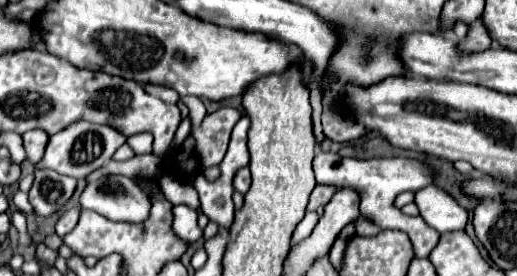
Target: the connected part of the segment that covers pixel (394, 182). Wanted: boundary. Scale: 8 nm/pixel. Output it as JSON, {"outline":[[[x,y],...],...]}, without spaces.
{"outline":[[[320,152],[314,156],[314,174],[316,174],[318,184],[334,186],[338,190],[340,188],[356,190],[360,200],[362,200],[362,214],[368,216],[370,220],[374,220],[374,224],[378,224],[382,228],[406,232],[410,236],[410,242],[412,242],[416,256],[428,256],[428,252],[438,244],[440,234],[434,228],[430,228],[422,218],[404,216],[398,208],[392,206],[392,200],[400,192],[418,190],[418,188],[432,184],[432,172],[424,164],[420,164],[416,160],[408,160],[408,158],[356,160],[356,158],[342,158],[342,156],[332,154],[332,152]]]}

